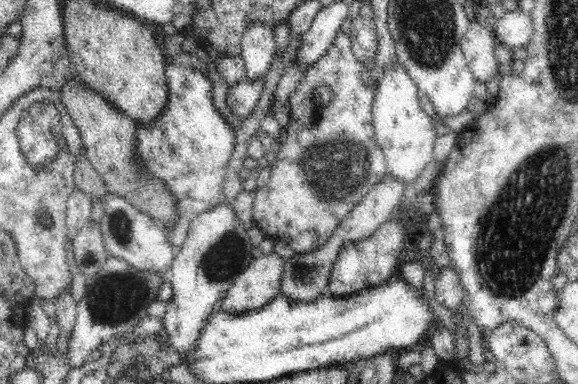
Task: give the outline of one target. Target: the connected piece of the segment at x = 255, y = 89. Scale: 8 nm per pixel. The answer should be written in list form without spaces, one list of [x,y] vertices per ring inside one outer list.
[[[262,78],[237,82],[229,87],[226,93],[226,104],[231,112],[238,118],[248,116],[258,104],[262,90]]]

